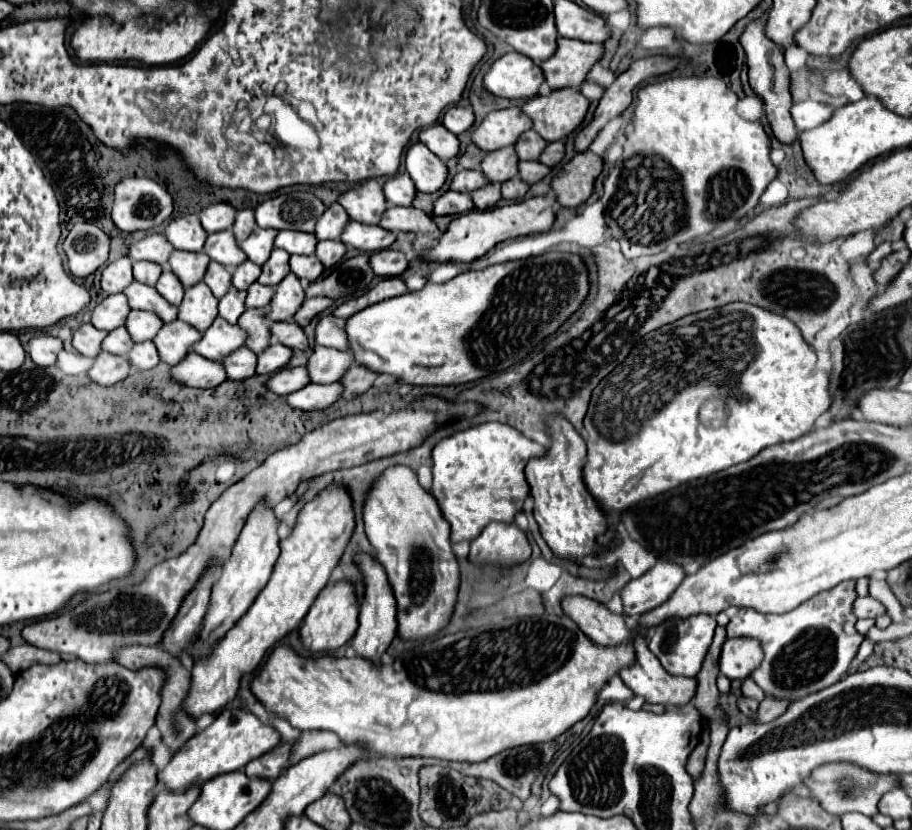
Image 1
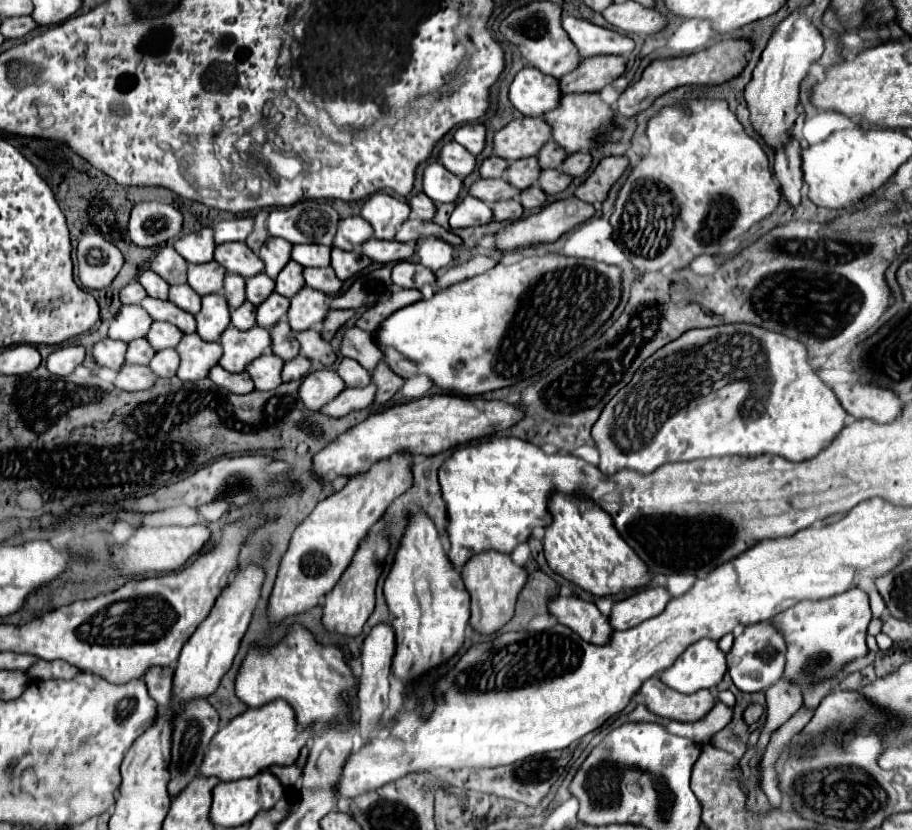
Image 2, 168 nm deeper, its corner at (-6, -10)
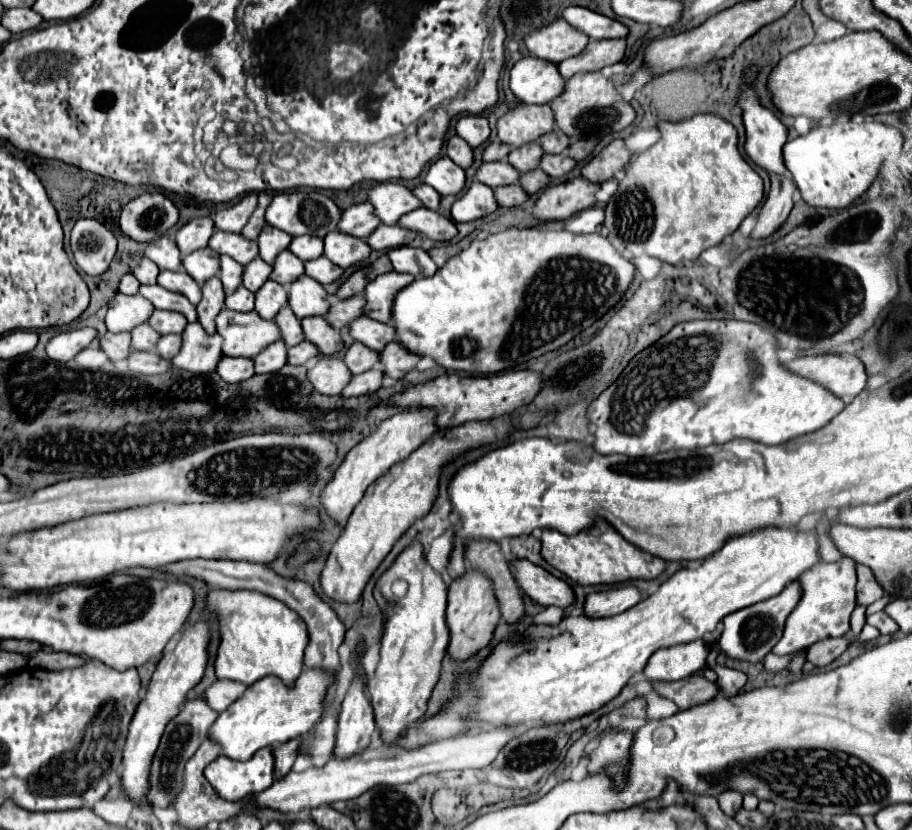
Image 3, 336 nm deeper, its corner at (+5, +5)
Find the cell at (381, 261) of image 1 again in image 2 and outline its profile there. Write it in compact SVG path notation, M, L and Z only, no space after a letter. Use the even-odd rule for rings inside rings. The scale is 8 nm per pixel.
M399 261L393 265L391 271L391 279L395 285L403 287L403 289L411 289L415 287L415 273L417 273L417 265L411 261Z

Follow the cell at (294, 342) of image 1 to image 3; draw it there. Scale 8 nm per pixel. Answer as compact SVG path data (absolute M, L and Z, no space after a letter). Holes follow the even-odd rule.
M322 316L304 318L302 328L304 328L306 340L316 344L324 356L334 356L344 348L344 340L340 332L332 330L332 326Z

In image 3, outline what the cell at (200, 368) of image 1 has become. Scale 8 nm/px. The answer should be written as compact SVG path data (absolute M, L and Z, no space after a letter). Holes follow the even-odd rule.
M224 356L216 368L224 382L244 382L254 376L254 364L250 358L228 358Z

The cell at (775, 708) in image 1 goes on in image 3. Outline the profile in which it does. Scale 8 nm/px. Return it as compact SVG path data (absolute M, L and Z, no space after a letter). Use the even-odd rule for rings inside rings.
M842 636L842 638L828 638L828 640L822 640L820 644L812 644L808 648L808 654L806 654L806 660L810 660L814 666L828 666L834 658L838 658L844 650L848 648L848 638Z

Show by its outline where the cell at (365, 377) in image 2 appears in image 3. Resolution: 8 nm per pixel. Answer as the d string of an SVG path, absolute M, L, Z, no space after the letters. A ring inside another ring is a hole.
M354 342L344 356L346 366L350 368L352 374L362 374L370 368L374 368L380 362L380 352L372 352L368 346Z

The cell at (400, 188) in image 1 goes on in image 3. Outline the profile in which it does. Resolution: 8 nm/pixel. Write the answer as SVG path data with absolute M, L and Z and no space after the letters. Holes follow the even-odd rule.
M420 184L420 186L414 190L414 194L424 202L426 208L438 210L438 206L440 206L440 194L438 194L434 188L430 188L428 184Z

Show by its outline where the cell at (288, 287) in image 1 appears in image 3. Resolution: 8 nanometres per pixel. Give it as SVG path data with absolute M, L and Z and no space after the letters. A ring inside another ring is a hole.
M302 276L288 286L288 304L298 318L306 316L326 316L330 302L324 286L320 286L310 276Z

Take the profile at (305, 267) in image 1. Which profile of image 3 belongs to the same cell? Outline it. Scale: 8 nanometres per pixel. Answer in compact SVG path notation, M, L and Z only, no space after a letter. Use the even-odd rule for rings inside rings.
M320 256L316 260L308 260L308 262L304 262L304 266L306 266L306 274L324 286L336 282L344 274L344 270L336 264L332 264L326 256Z

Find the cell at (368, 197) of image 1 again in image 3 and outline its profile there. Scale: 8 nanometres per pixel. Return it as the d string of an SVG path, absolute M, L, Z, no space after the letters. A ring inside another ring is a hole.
M396 182L376 184L370 190L368 200L372 202L376 216L382 220L382 224L388 224L388 226L398 224L400 216L422 206L420 200L416 200L416 196L412 194L412 190Z

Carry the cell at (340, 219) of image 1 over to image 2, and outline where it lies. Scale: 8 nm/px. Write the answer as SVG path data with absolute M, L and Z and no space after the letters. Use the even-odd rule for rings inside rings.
M347 217L339 221L333 247L339 247L343 251L353 251L361 243L365 243L371 235L373 235L373 229L363 217Z

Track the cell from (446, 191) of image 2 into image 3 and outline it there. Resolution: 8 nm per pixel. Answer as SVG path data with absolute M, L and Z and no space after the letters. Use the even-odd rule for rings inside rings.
M444 156L430 166L426 174L426 182L432 188L436 188L442 196L448 196L448 194L460 194L464 190L466 176L460 166L456 166L450 158Z

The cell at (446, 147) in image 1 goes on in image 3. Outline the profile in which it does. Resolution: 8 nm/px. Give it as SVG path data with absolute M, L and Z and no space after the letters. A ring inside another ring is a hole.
M454 136L454 138L450 138L450 142L448 142L448 146L446 146L446 154L448 154L448 158L454 162L454 164L458 164L460 168L468 168L470 164L472 164L472 148L470 146L466 146L466 142L460 138L460 136Z

